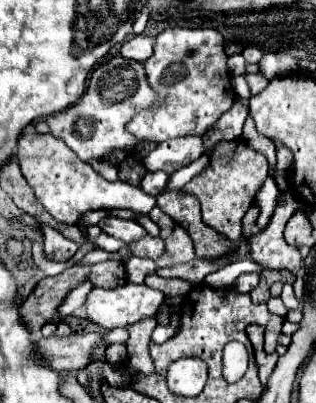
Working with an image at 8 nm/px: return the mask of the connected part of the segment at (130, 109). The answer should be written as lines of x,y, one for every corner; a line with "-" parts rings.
115,56
103,64
99,64
91,76
85,94
79,102
69,106
69,110
47,116
49,132
63,140
83,162
101,160
115,152
133,152
139,140
127,132
127,122
133,120
143,108
151,108
157,100
157,92
147,82
147,74
143,62
129,60
123,56

